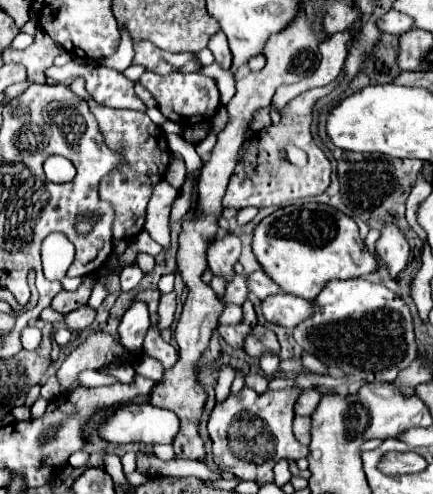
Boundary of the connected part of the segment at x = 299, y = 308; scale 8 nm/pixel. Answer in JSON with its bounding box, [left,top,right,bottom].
[262,293,314,329]

